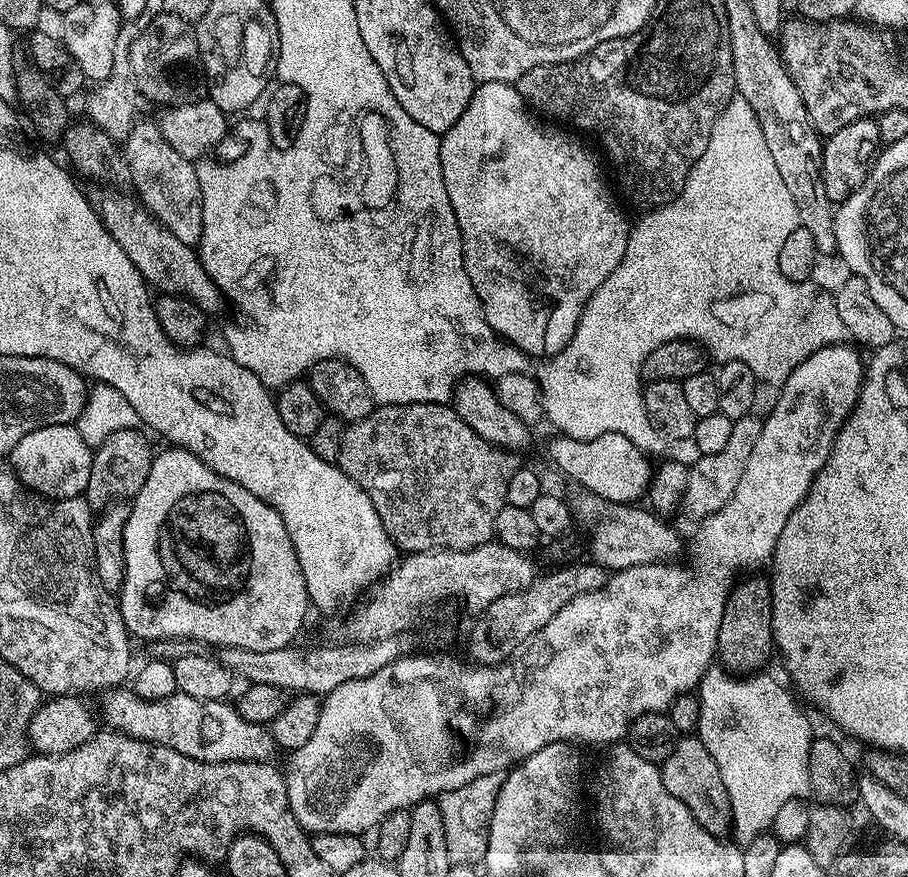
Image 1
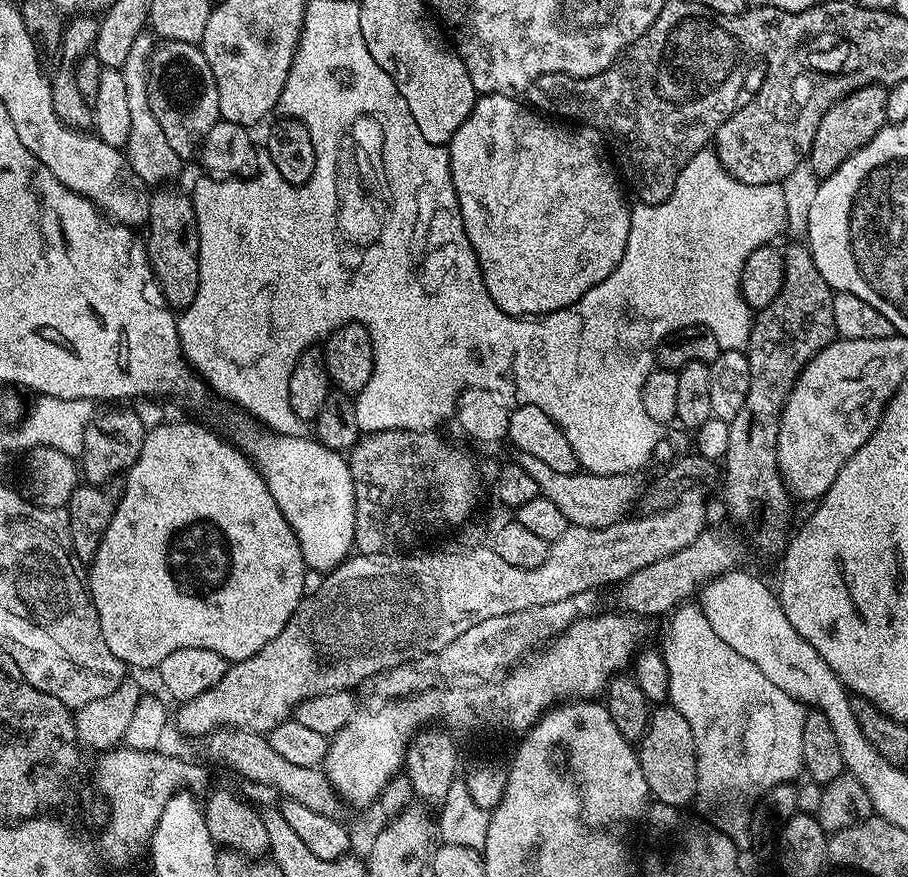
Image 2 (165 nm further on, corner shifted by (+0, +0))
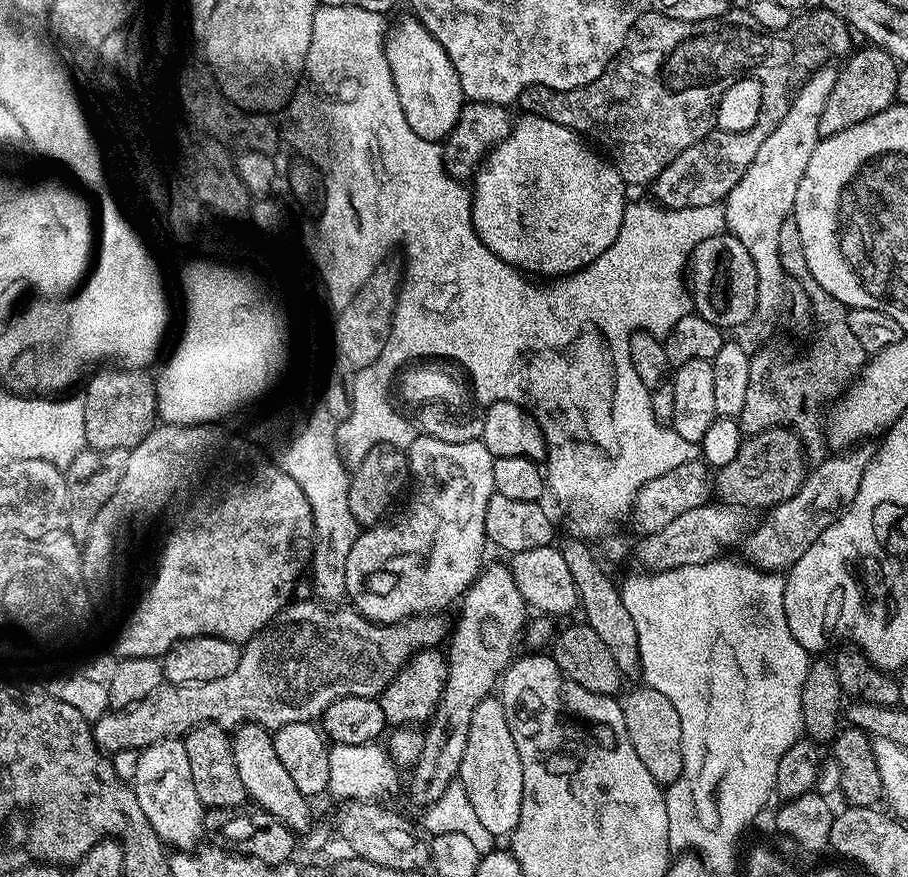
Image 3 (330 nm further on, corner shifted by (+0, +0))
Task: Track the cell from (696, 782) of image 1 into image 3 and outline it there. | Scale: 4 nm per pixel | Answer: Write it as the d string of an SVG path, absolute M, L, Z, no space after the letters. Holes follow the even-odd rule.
M647 686L639 687L625 691L620 700L622 718L626 718L626 734L630 734L630 742L634 742L642 766L650 770L650 778L667 786L682 774L682 722L678 722L678 710L674 710L666 694L658 694L658 690Z

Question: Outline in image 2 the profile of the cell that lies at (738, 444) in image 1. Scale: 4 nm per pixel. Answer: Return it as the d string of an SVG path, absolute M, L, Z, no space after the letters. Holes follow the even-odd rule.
M689 490L670 510L641 515L640 520L625 518L605 528L586 526L565 527L562 538L551 541L546 562L533 568L510 566L510 562L498 558L491 546L472 548L469 552L432 552L429 556L416 554L359 554L349 555L343 564L333 568L323 577L316 593L305 595L294 610L290 622L282 626L271 642L266 642L258 654L245 660L235 661L226 670L218 686L210 686L206 694L185 700L174 712L174 724L188 736L207 737L217 728L241 728L247 732L267 734L282 721L291 717L292 711L318 694L356 690L359 684L371 676L383 677L392 668L415 661L417 658L437 652L460 634L466 634L470 626L486 622L486 618L498 618L498 614L514 614L514 610L530 610L534 606L546 606L550 602L562 602L583 592L596 592L603 584L619 585L630 574L666 558L694 542L702 534L708 520L708 508L699 491Z

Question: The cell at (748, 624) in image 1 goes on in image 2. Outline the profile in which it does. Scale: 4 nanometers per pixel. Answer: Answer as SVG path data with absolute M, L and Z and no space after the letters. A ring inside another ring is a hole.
M807 243L792 244L789 248L783 249L784 254L784 277L782 278L782 290L778 290L778 298L774 298L774 302L770 302L770 306L759 309L755 313L752 321L752 329L750 330L750 338L746 355L750 362L750 390L746 394L746 402L742 402L742 410L738 410L738 414L734 414L734 418L728 421L728 429L730 430L730 443L726 446L726 454L722 461L722 480L724 476L724 504L728 507L728 512L740 524L748 524L748 528L752 531L752 540L756 543L756 548L764 556L783 557L784 549L788 546L790 539L790 528L788 532L788 523L792 520L792 512L788 507L794 504L793 497L790 495L788 488L784 485L784 476L780 473L780 461L776 454L776 443L778 442L778 426L780 425L780 415L784 409L784 402L787 400L790 390L796 384L796 379L800 377L800 371L806 367L820 351L837 339L836 327L834 326L834 289L826 282L826 278L822 278L822 274L818 274L818 266L814 266L814 254L808 249Z

